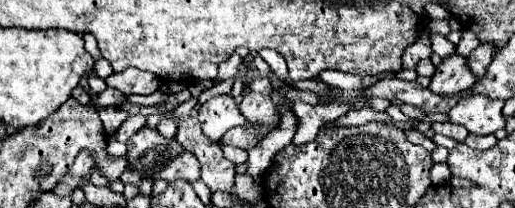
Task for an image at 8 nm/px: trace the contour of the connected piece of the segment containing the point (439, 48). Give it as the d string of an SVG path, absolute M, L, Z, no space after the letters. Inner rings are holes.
M430 35L430 39L432 39L432 51L436 53L436 55L440 55L442 59L444 57L448 57L448 55L452 55L454 53L454 43L450 43L446 37L442 37L442 35Z

